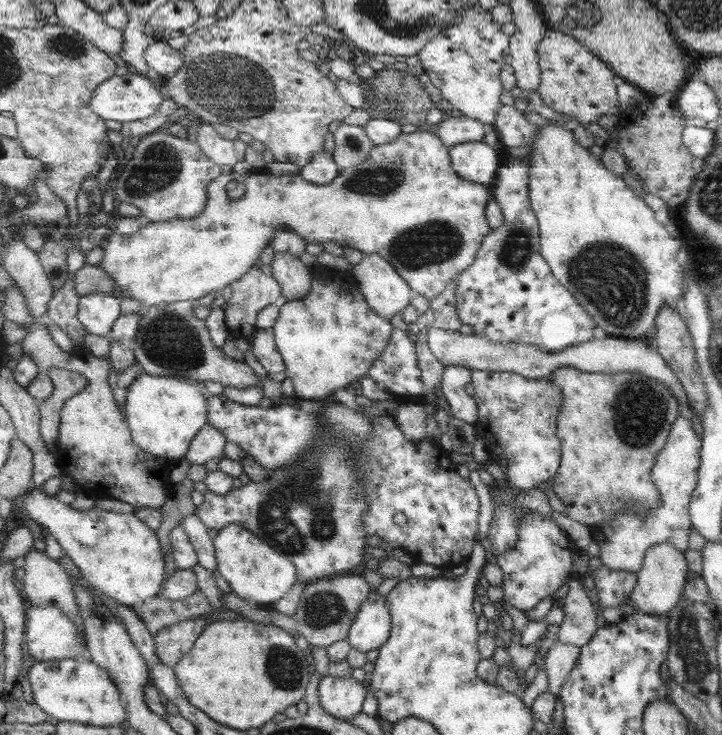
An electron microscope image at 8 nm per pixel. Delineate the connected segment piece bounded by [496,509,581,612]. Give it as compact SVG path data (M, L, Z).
M527 510L519 525L519 541L516 547L497 557L497 564L505 572L505 582L502 584L504 597L513 607L530 611L543 598L553 596L569 576L575 578L571 572L573 568L573 554L581 551L557 526L553 519L543 518L535 510Z

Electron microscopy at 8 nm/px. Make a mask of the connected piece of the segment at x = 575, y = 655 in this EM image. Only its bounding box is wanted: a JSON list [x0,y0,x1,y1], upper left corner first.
[543,641,582,696]

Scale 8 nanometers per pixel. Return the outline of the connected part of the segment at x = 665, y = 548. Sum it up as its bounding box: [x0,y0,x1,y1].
[619,543,690,616]

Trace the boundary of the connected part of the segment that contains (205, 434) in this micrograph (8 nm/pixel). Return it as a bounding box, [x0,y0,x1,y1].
[186,422,226,465]

